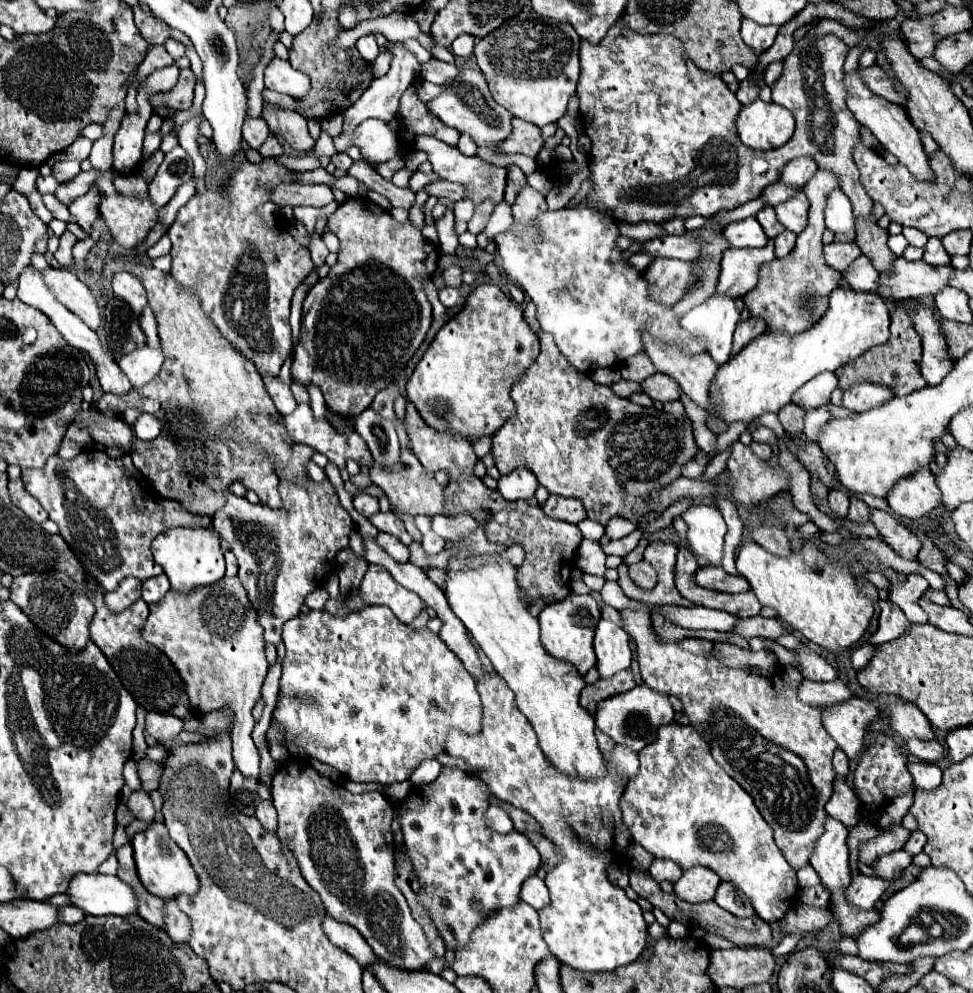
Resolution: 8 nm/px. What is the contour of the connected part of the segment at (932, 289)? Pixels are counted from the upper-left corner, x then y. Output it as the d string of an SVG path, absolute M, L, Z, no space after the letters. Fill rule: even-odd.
M898 257L890 277L880 277L880 285L888 287L890 299L920 299L936 297L950 281L954 273L952 265L934 267L924 261L906 261Z

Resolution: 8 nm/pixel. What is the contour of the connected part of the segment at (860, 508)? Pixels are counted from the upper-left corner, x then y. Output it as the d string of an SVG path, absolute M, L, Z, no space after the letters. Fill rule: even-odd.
M846 491L846 495L848 495L850 499L850 508L847 514L847 518L856 523L867 522L868 513L870 513L868 505L866 505L862 499L858 499L856 495L852 495L850 491Z

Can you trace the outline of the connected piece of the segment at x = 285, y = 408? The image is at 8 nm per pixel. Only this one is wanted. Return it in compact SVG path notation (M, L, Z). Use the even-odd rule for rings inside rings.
M264 377L264 385L280 415L290 415L296 409L296 399L292 397L288 385L284 385L280 379L268 379L268 377Z

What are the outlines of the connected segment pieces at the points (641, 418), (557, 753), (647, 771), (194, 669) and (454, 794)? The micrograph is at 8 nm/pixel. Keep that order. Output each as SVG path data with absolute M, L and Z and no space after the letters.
M541 329L538 339L540 355L536 363L512 387L516 415L508 419L492 437L496 469L500 475L508 475L516 467L530 469L548 493L582 499L588 517L604 525L612 517L626 517L638 523L644 515L648 495L660 489L660 485L678 479L682 465L698 453L692 425L688 419L678 419L666 411L658 411L656 407L640 407L614 395L610 387L594 383L590 377L574 369L564 355L560 355L551 334Z
M462 541L452 543L458 557L446 569L446 597L480 649L492 661L496 673L516 695L516 707L526 715L538 735L546 759L566 777L584 781L606 777L606 761L594 737L594 717L578 703L584 679L566 661L550 657L540 643L538 619L530 615L530 603L522 599L512 563L488 563L476 569L466 565L470 553L462 551Z
M676 723L660 727L656 743L644 747L638 753L638 759L640 771L632 777L632 781L628 781L628 789L620 799L622 821L632 839L654 857L670 859L682 869L702 865L716 871L722 881L736 885L748 895L758 917L762 917L766 923L782 919L798 897L796 871L788 867L784 855L776 847L772 827L756 811L752 797L714 761L708 751L708 743L694 731L694 727Z
M238 575L222 577L208 587L196 587L188 593L170 589L164 599L150 605L150 615L142 625L142 637L166 653L182 677L192 709L200 713L216 711L226 705L234 709L234 763L236 769L254 779L258 777L260 755L250 737L256 723L252 707L260 699L262 681L268 671L262 633L264 629L258 625L258 613Z
M444 767L442 773L424 787L414 787L406 801L398 805L398 819L404 837L404 853L412 863L412 869L420 881L418 901L426 909L428 917L444 939L444 945L452 951L468 945L472 931L480 927L492 913L514 907L520 901L520 885L524 879L536 873L540 867L540 853L528 841L526 835L496 833L484 823L484 809L488 807L490 789L472 773L464 773L456 767Z

